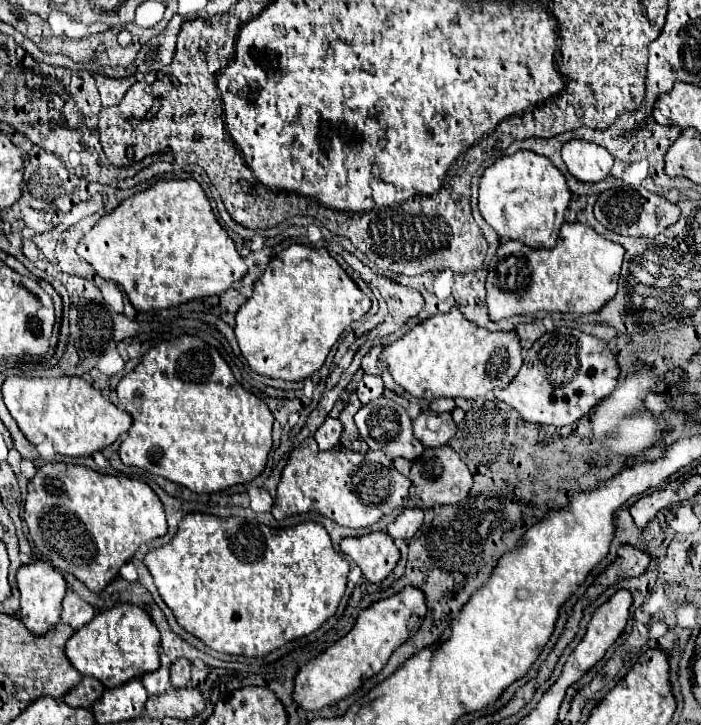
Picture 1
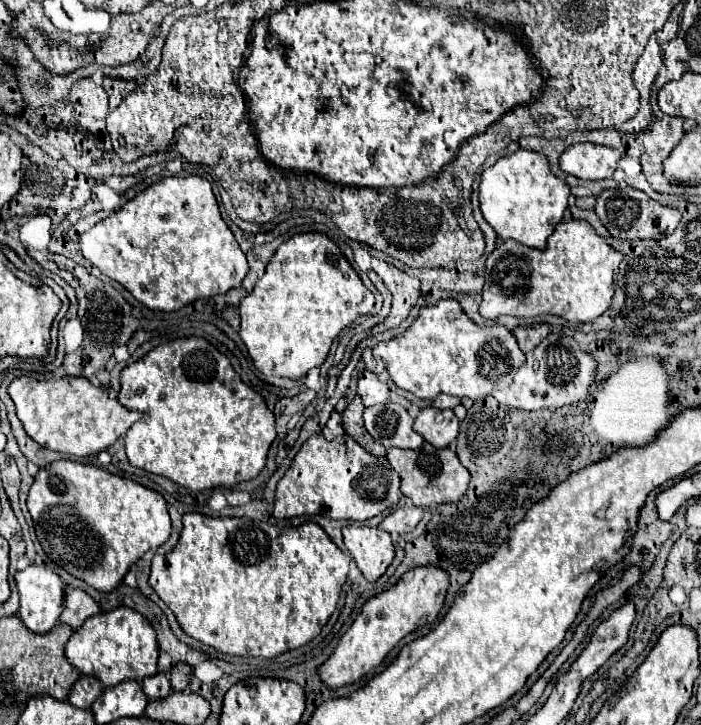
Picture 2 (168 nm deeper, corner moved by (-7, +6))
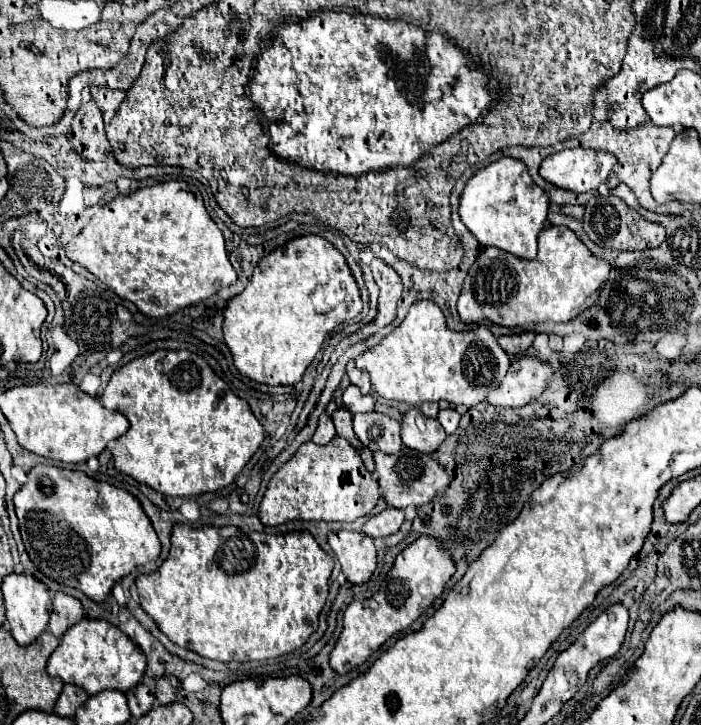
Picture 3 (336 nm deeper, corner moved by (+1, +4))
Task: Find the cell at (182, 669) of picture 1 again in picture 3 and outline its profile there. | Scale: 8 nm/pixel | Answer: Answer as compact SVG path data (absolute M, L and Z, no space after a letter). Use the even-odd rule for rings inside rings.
M161 675L157 679L157 691L155 691L155 697L163 703L163 705L169 705L175 701L175 695L179 691L179 685L181 681L173 675Z

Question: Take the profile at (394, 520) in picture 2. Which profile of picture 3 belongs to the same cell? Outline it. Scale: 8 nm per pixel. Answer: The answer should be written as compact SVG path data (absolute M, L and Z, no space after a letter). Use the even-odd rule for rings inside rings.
M387 507L383 513L379 515L373 515L365 525L363 525L363 531L365 535L377 539L377 537L389 537L393 533L399 531L399 527L403 525L405 521L405 513L401 509L393 509L393 507Z

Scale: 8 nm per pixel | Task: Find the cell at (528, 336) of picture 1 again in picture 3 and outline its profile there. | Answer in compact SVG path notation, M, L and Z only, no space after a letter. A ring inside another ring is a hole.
M523 331L519 335L503 335L503 337L499 337L499 345L505 349L507 355L523 355L533 345L533 339L535 339L533 331Z

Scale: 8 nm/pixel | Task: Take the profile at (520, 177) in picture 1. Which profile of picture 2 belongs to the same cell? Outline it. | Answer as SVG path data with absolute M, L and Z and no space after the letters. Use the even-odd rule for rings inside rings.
M515 151L485 169L479 183L479 203L483 219L501 239L515 239L533 249L545 249L555 225L563 219L571 191L565 181L549 171L545 157L533 151Z

